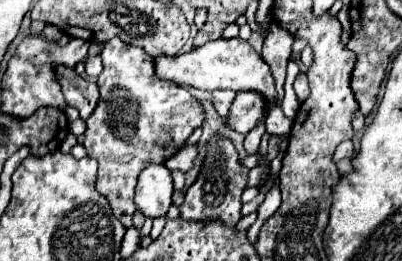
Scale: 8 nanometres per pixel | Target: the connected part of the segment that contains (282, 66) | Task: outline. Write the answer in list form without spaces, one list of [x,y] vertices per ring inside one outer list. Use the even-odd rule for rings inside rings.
[[[271,24],[269,34],[263,44],[263,58],[271,66],[275,88],[277,88],[277,106],[281,107],[284,96],[284,84],[287,75],[287,60],[291,58],[291,44],[293,36],[281,30],[277,24]]]

